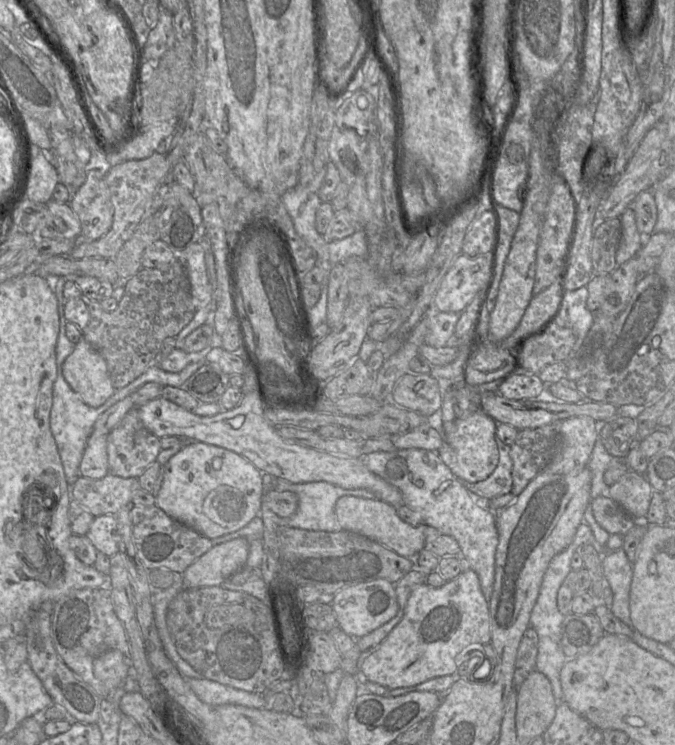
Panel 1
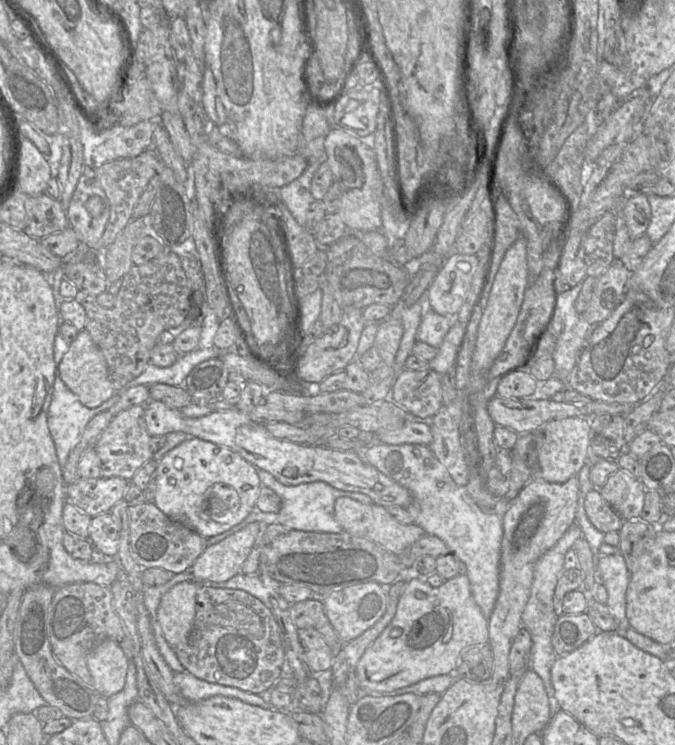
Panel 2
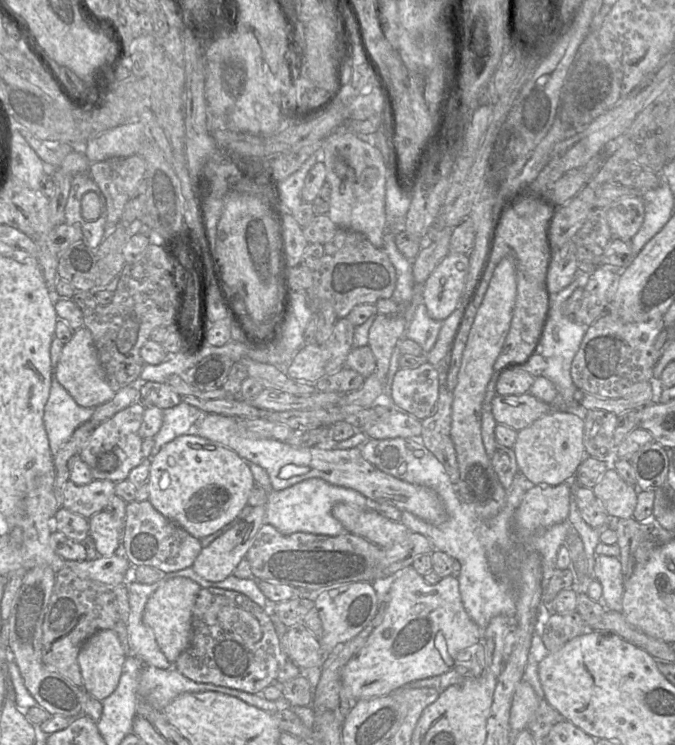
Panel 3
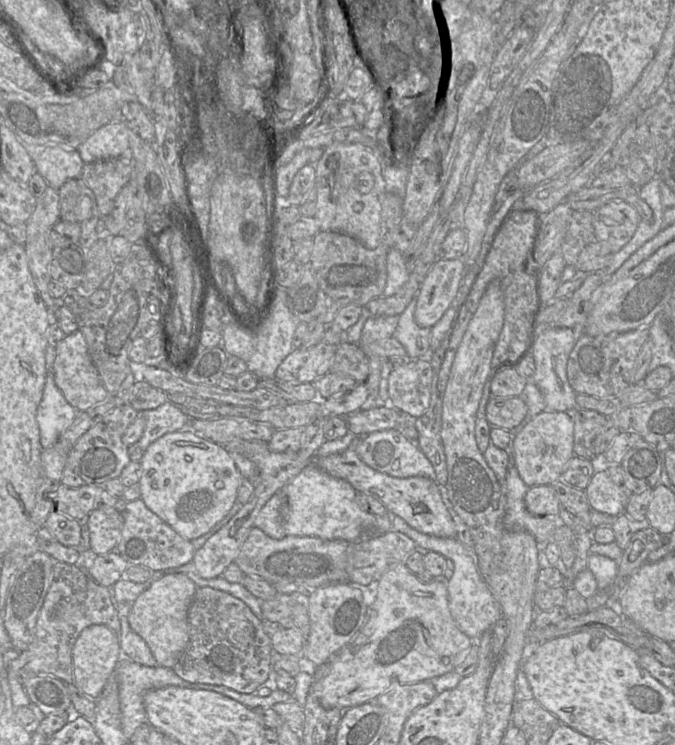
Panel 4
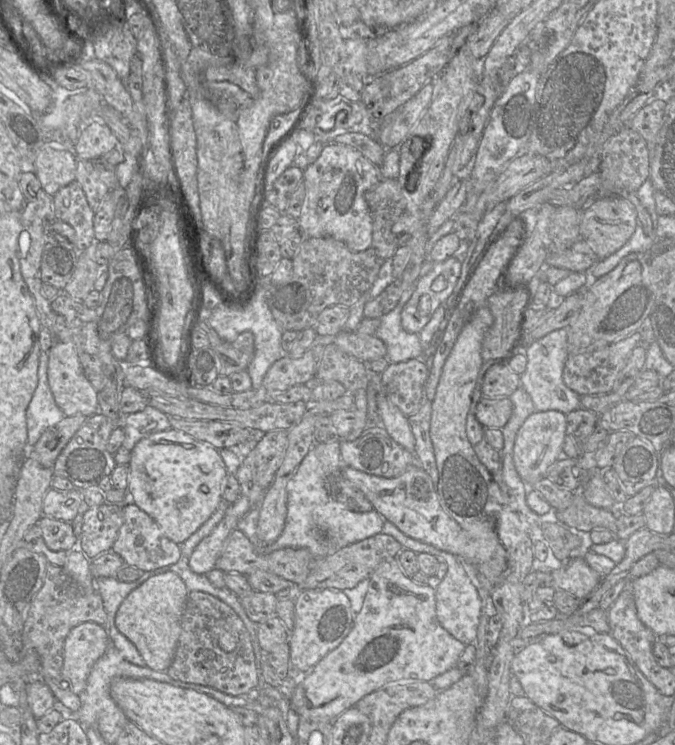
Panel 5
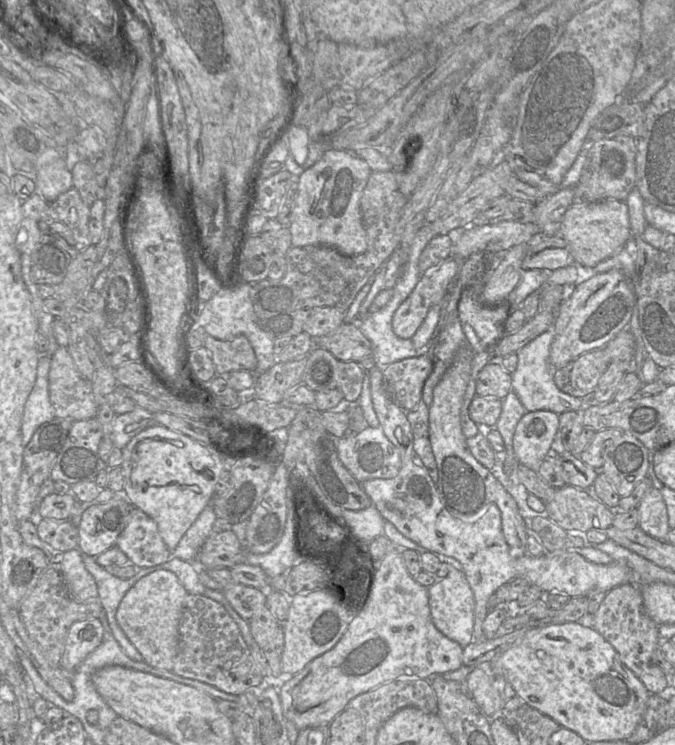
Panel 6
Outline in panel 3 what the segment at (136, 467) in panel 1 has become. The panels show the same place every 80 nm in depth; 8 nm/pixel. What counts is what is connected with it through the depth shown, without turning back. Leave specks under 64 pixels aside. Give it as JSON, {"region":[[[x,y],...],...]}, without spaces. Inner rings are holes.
{"region":[[[135,402],[95,427],[79,453],[79,458],[88,465],[94,480],[111,480],[115,483],[126,480],[130,471],[143,461],[143,439],[138,430],[145,408],[140,402]]]}

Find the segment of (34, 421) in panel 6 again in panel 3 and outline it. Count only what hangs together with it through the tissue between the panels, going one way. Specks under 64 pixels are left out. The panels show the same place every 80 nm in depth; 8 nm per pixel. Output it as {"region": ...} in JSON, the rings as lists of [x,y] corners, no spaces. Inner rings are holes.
{"region":[[[54,336],[50,346],[51,388],[43,415],[43,423],[53,456],[79,426],[90,420],[95,409],[95,407],[86,408],[78,405],[58,382],[55,369],[63,346],[64,344]]]}

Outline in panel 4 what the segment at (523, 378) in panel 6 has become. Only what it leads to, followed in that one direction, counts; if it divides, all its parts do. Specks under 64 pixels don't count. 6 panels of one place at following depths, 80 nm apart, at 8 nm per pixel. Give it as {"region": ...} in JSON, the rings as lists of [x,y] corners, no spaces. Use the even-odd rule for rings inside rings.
{"region":[[[549,327],[543,330],[535,328],[534,340],[532,340],[526,350],[525,356],[531,355],[535,371],[529,381],[533,381],[541,391],[545,411],[567,412],[577,407],[576,392],[569,384],[567,378],[567,362],[569,355],[579,337],[579,330],[566,327]]]}

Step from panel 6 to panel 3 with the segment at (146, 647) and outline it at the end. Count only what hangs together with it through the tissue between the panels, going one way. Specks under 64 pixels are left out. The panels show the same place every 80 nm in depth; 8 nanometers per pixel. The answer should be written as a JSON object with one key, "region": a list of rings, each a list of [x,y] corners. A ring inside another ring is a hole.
{"region":[[[174,577],[161,585],[148,599],[143,613],[143,622],[154,633],[155,640],[167,660],[175,663],[192,639],[193,607],[200,586],[186,577]]]}

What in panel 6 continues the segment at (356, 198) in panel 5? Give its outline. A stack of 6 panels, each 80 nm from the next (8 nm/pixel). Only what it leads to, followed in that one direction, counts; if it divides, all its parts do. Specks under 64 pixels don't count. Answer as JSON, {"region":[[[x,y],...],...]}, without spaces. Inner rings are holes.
{"region":[[[328,149],[321,158],[296,180],[297,197],[288,225],[292,247],[322,245],[333,247],[346,256],[362,254],[367,248],[366,231],[362,222],[360,200],[372,170],[362,158],[345,150]]]}

